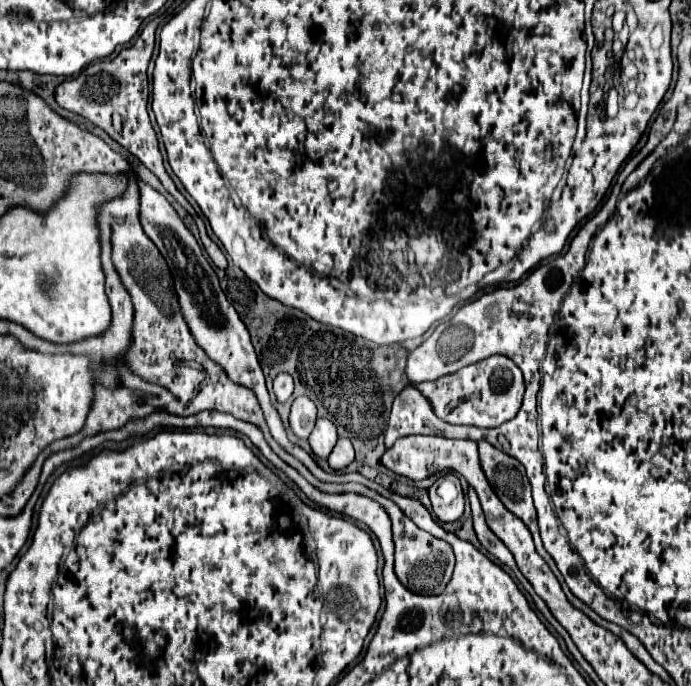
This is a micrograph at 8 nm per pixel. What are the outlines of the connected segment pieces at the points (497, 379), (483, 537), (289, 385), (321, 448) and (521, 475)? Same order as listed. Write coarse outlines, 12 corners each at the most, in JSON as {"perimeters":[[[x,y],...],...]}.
{"perimeters":[[[502,355],[414,383],[452,425],[516,417],[522,371]],[[470,489],[474,531],[484,549],[520,575],[508,547],[484,521],[476,493]],[[290,375],[274,379],[274,395],[278,403],[286,403],[294,391]],[[318,419],[310,435],[316,457],[328,459],[338,435],[334,423]],[[478,441],[482,469],[508,511],[538,535],[524,465]]]}

